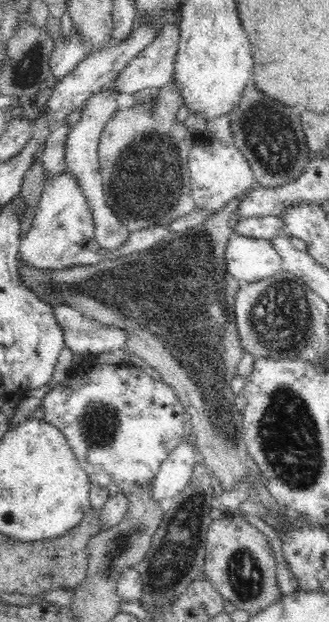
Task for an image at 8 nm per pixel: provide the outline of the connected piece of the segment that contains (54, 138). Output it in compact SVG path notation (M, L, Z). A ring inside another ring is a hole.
M61 123L53 129L46 141L46 148L41 161L46 169L46 180L54 175L62 175L66 171L65 150L71 128L66 123Z

